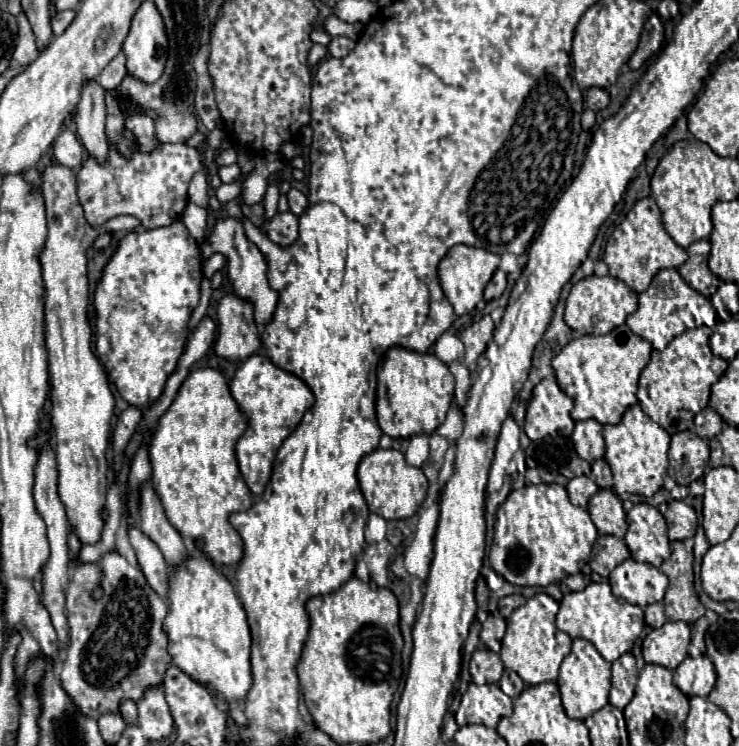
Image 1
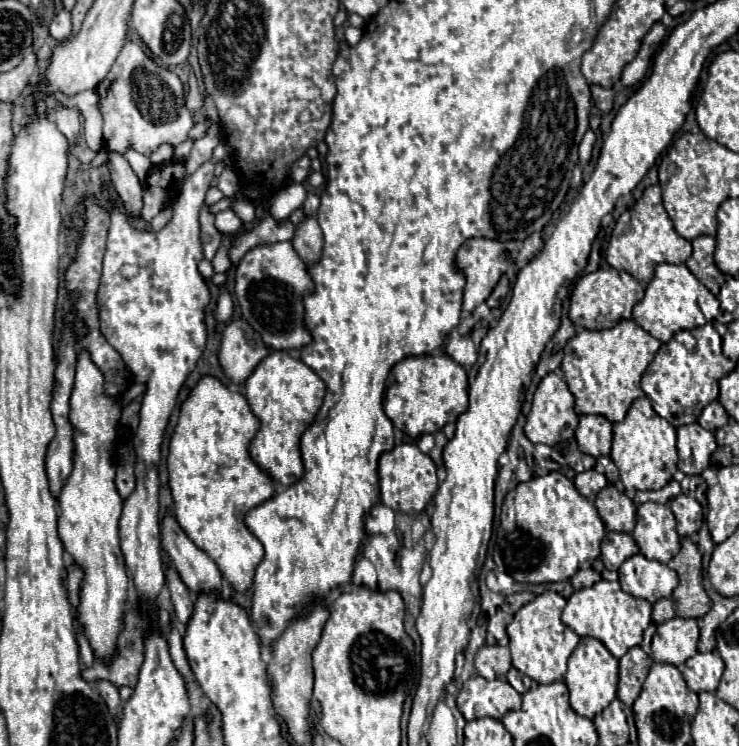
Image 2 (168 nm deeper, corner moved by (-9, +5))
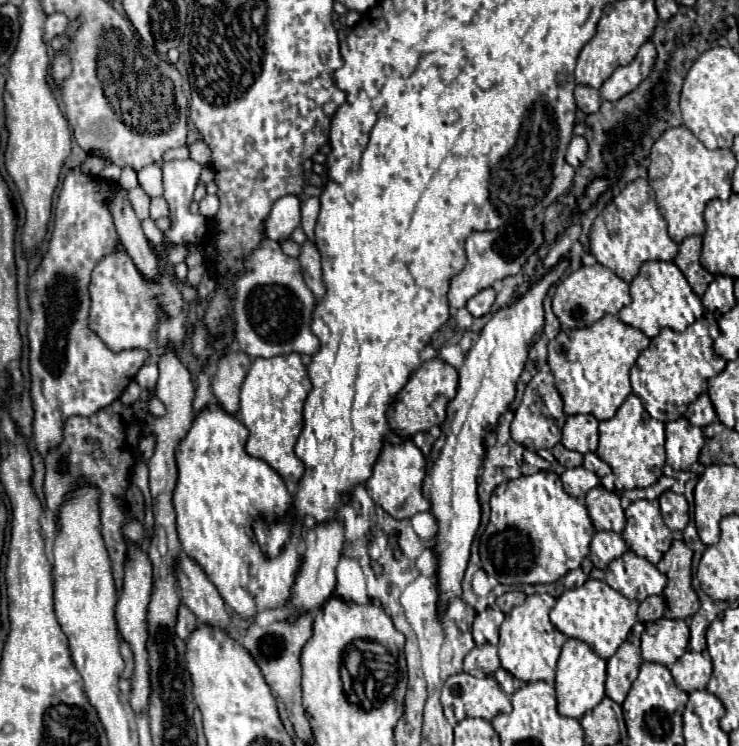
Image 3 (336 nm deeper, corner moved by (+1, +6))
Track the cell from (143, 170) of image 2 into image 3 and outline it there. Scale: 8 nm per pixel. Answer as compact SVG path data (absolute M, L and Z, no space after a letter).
M124 167L124 169L122 169L122 177L120 177L118 183L120 183L124 189L132 189L132 187L136 187L136 185L138 185L136 171L130 169L130 167Z

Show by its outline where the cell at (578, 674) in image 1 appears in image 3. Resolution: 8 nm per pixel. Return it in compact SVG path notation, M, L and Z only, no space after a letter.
M566 639L562 653L556 665L556 695L558 695L558 713L564 717L582 719L590 713L604 697L606 681L606 661L598 657L586 643L578 639Z

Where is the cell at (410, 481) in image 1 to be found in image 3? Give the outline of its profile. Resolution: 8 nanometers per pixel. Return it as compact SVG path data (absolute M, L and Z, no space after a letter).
M408 439L406 443L384 443L382 451L372 467L372 477L366 481L366 489L376 505L380 505L394 519L408 519L420 511L430 509L430 501L422 495L422 481L426 475L426 459L422 451Z

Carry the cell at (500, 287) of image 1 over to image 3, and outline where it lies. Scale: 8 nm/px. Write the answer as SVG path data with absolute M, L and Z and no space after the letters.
M492 287L480 291L476 297L472 297L472 299L466 303L468 313L470 313L472 317L482 317L482 315L486 315L486 313L490 311L492 303L494 303L494 297L496 297L496 293L494 293Z

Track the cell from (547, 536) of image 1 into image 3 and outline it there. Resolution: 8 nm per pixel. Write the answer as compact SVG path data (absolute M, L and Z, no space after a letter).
M538 471L536 475L518 477L506 485L498 485L490 497L490 523L482 535L480 559L482 569L496 577L502 585L536 585L536 583L554 583L564 577L568 571L578 569L582 559L590 553L590 541L596 533L588 511L582 503L570 497L560 483L560 477L552 471Z

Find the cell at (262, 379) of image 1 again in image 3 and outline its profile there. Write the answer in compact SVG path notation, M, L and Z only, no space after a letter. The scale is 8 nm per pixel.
M300 353L278 355L270 359L254 359L240 395L240 419L250 431L246 451L266 461L284 481L298 483L304 475L304 463L296 457L294 445L302 431L302 409L312 389L306 365Z

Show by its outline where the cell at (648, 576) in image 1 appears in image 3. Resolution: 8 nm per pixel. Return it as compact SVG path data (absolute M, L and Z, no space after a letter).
M626 551L608 565L604 581L624 597L636 601L644 601L650 595L660 595L666 587L666 575L632 551Z

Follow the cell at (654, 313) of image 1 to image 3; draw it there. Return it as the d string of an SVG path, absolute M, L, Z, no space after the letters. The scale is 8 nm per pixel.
M646 261L640 267L640 273L630 283L630 295L632 303L622 307L618 317L626 325L640 329L648 337L656 337L664 327L684 331L696 320L693 310L700 310L703 313L701 298L692 291L682 271L672 261Z

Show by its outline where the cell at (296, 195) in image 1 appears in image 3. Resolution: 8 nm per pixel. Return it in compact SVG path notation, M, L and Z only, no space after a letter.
M310 197L310 199L302 201L302 229L312 243L314 243L314 227L316 227L318 211L320 211L318 197Z

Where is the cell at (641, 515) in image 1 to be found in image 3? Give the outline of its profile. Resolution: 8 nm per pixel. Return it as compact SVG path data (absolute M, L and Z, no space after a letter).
M634 501L626 509L626 527L622 537L630 551L654 565L672 545L672 533L664 525L658 501Z

